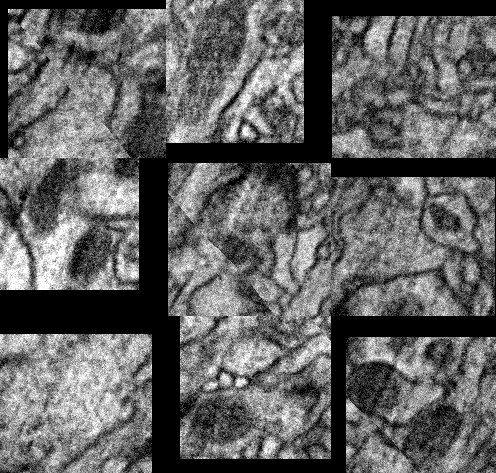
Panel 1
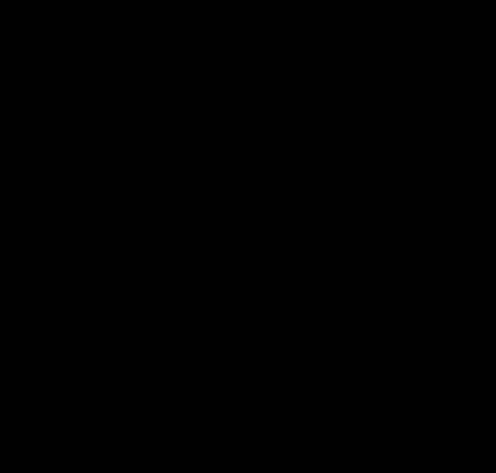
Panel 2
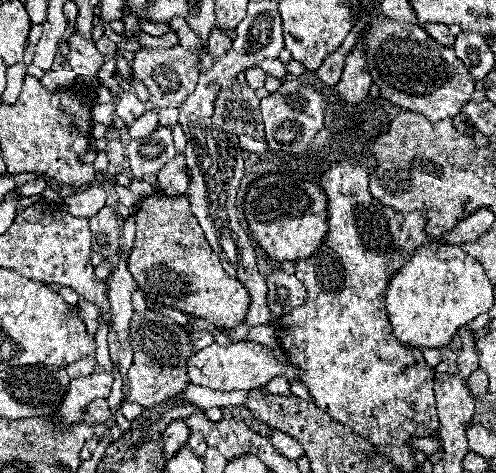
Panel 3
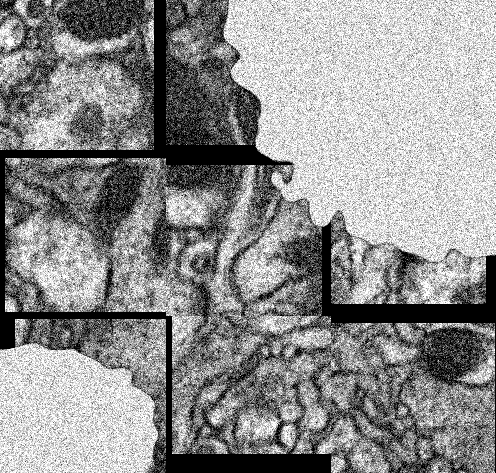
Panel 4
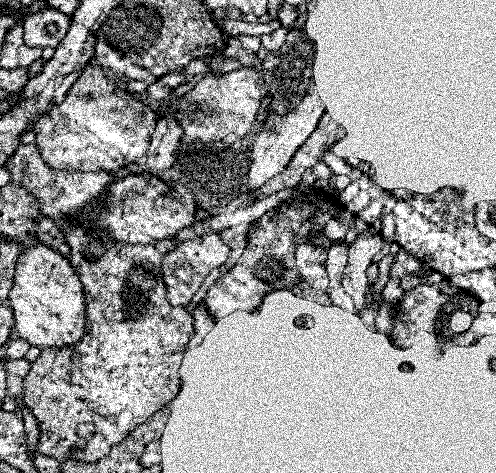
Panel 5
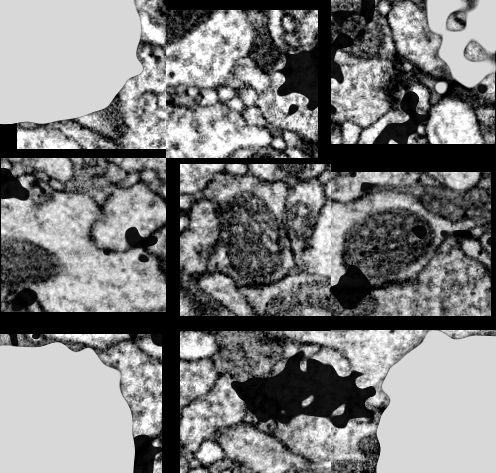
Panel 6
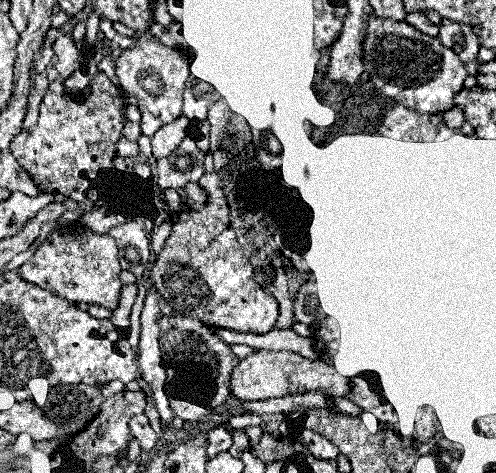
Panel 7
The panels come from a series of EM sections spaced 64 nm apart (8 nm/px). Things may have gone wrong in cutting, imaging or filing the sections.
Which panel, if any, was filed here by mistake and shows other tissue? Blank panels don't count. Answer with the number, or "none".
6

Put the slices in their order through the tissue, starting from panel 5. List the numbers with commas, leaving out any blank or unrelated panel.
5, 1, 4, 3, 7

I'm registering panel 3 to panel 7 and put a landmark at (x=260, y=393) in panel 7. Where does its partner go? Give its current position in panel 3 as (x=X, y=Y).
(x=224, y=382)

